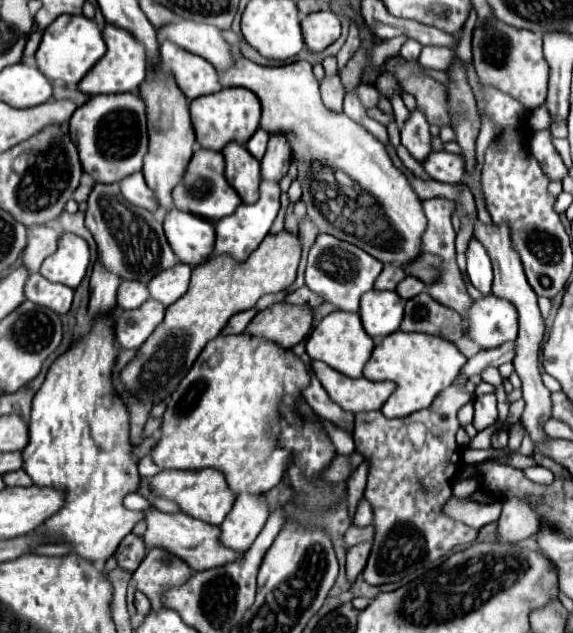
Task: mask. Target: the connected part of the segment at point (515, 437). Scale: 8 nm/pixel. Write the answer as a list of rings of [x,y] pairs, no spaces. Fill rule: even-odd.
[[[521,420],[513,424],[509,429],[509,442],[508,442],[508,448],[512,451],[519,448],[522,439],[525,435],[525,427]]]

